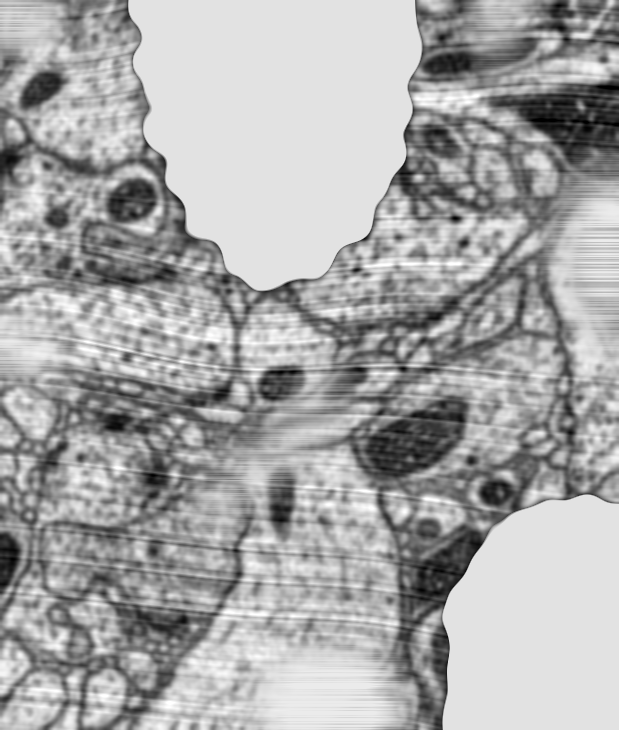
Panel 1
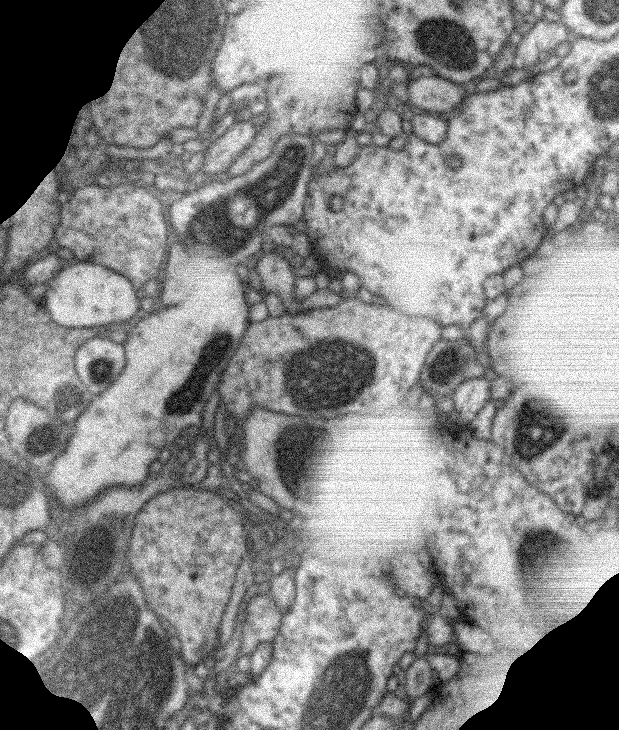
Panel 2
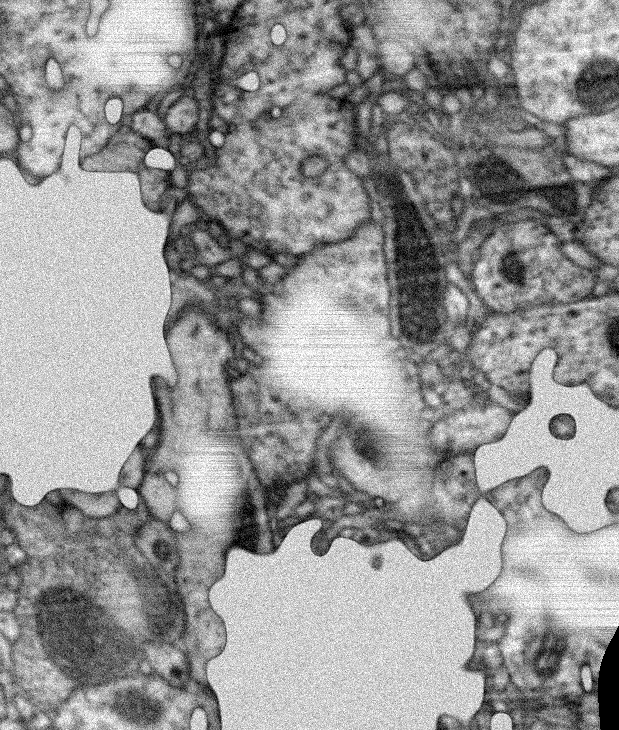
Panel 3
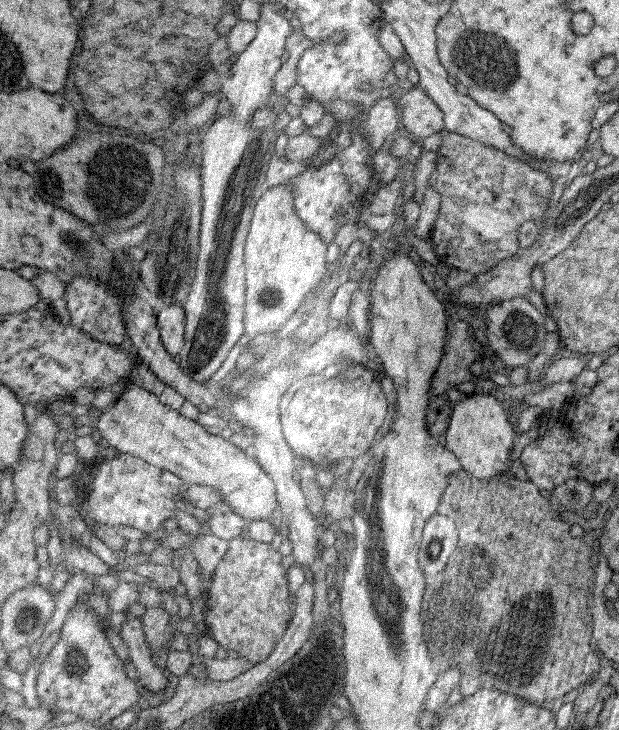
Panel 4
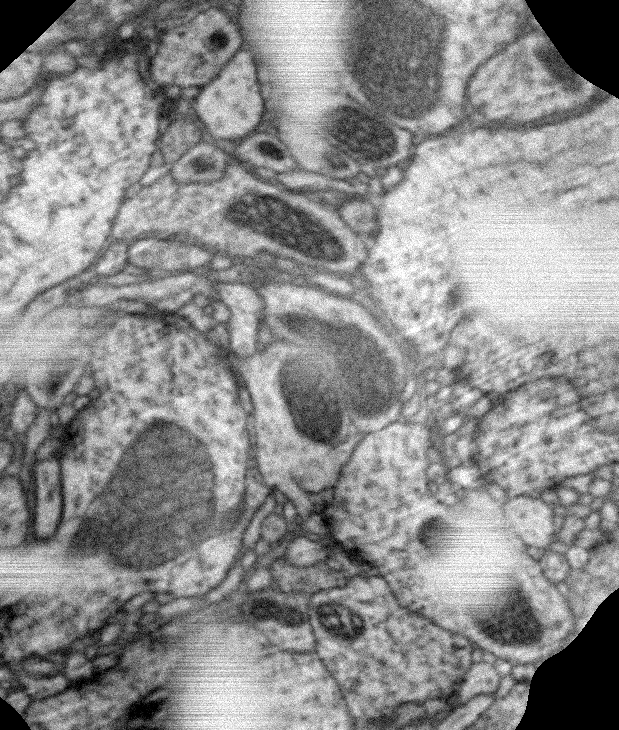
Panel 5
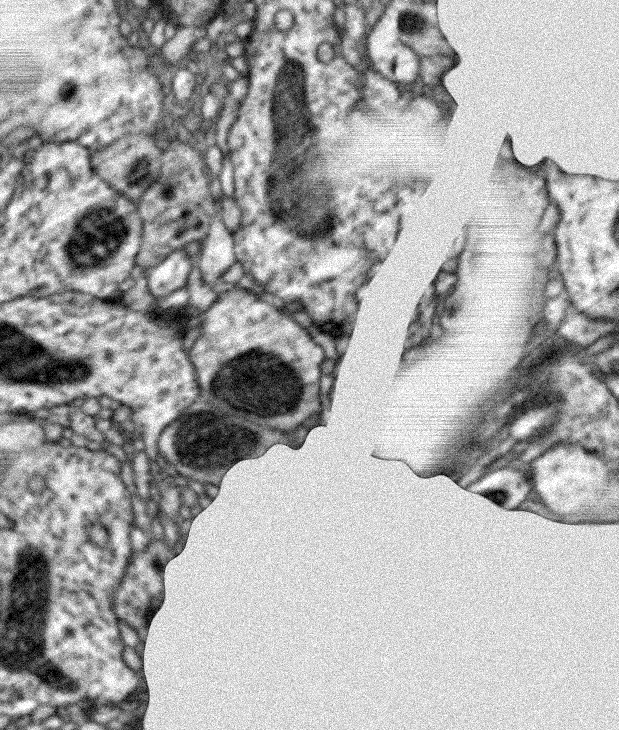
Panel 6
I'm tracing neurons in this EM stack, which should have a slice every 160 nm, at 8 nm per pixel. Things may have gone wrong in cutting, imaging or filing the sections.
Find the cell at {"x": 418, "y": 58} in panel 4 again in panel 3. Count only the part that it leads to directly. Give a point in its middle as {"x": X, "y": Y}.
{"x": 151, "y": 125}

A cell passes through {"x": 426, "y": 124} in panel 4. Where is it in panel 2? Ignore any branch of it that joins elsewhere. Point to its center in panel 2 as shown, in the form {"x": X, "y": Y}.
{"x": 431, "y": 94}

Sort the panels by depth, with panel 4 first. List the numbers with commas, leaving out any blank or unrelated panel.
4, 3, 2, 6, 5, 1

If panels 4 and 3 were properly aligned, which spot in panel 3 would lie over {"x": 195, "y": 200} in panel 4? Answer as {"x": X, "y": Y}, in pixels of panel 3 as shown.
{"x": 436, "y": 204}

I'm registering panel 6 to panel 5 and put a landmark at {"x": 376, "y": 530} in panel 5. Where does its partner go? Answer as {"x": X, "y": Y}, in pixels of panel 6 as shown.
{"x": 136, "y": 330}

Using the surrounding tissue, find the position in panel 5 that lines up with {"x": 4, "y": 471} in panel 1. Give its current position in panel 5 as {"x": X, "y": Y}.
{"x": 595, "y": 510}

